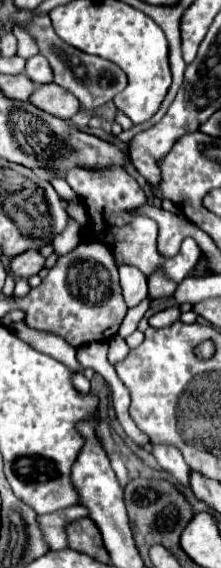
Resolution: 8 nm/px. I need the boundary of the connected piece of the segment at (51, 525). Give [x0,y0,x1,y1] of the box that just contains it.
[38,505,86,551]

